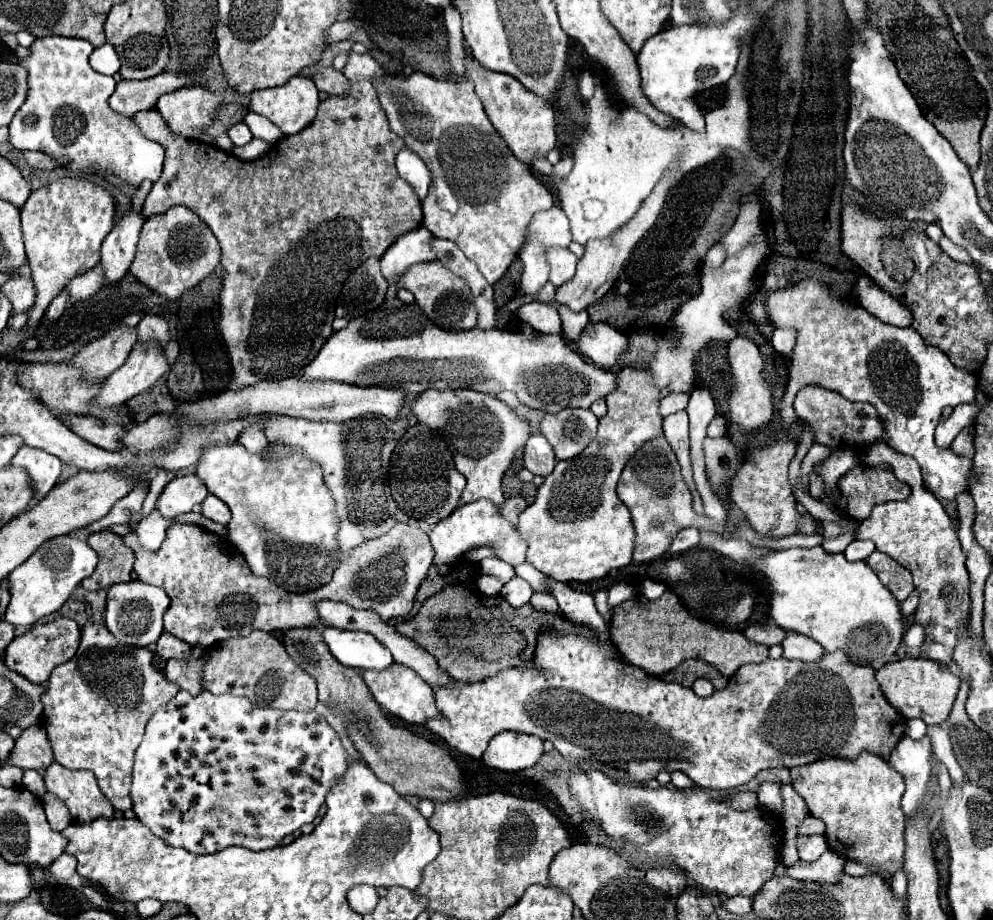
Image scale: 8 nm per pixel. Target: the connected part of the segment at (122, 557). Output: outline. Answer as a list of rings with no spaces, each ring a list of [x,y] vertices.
[[[110,531],[92,533],[88,537],[88,545],[98,553],[100,561],[96,571],[82,581],[82,587],[88,591],[108,589],[114,583],[124,583],[132,575],[134,553],[128,549],[118,535]]]

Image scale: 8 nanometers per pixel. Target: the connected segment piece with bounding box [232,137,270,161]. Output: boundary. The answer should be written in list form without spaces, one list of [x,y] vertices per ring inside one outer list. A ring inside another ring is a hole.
[[[254,137],[254,139],[252,139],[250,143],[246,143],[244,147],[234,147],[232,153],[234,153],[236,157],[244,159],[244,161],[254,161],[254,159],[262,157],[268,149],[270,149],[270,143],[266,143],[266,141]]]

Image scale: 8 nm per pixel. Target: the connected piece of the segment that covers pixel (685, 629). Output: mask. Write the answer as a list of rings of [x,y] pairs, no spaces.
[[[670,590],[656,601],[638,595],[614,607],[610,637],[618,645],[622,659],[658,677],[690,657],[714,665],[726,677],[734,675],[738,667],[746,663],[762,663],[768,657],[768,647],[748,641],[740,631],[728,631],[712,623],[698,621],[688,610],[679,596]]]

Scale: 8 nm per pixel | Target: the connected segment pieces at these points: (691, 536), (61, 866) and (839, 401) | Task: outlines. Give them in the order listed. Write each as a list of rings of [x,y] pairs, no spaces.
[[[684,529],[684,531],[680,531],[674,537],[674,541],[670,545],[670,553],[684,553],[684,551],[696,547],[698,541],[700,541],[700,531],[696,531],[696,529]]]
[[[62,853],[48,869],[56,879],[70,879],[76,873],[76,859],[68,853]]]
[[[802,387],[796,395],[796,415],[806,421],[816,435],[816,443],[826,447],[860,447],[862,443],[876,443],[884,439],[882,423],[870,403],[852,403],[834,391],[820,387]]]

